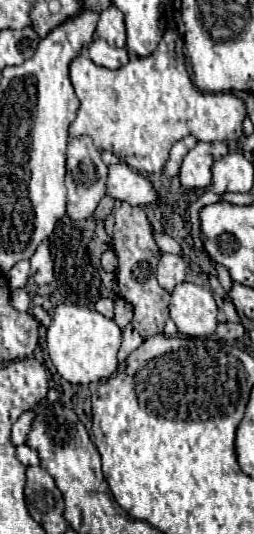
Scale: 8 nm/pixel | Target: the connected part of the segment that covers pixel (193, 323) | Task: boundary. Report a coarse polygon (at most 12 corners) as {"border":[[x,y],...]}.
{"border":[[181,283],[171,293],[179,333],[205,339],[217,329],[211,291]]}

